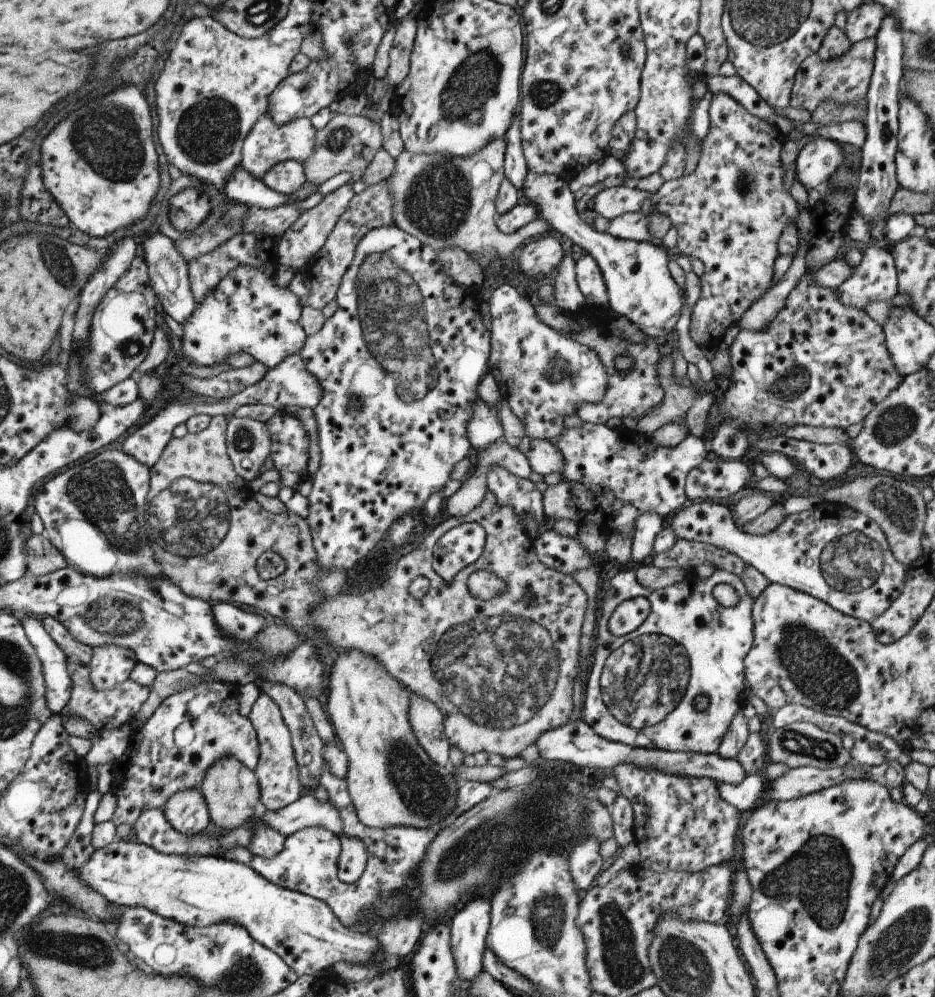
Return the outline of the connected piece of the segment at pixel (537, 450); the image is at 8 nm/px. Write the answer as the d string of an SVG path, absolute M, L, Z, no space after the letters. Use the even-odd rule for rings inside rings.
M531 438L529 449L524 455L529 468L542 477L551 472L559 473L559 468L563 468L561 453L550 440Z

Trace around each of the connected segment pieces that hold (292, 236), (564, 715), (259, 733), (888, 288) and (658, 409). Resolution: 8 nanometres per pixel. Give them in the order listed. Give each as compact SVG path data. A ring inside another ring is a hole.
M348 181L322 196L321 200L313 208L301 212L297 216L297 220L289 225L289 228L285 230L277 241L277 263L289 266L293 271L304 265L308 266L311 258L315 256L315 252L319 252L323 242L327 240L327 236L335 228L339 216L343 214L351 198L353 198L353 192L351 182Z
M486 491L485 498L475 508L472 508L469 514L464 514L459 518L448 518L440 521L423 538L421 544L418 544L416 547L413 546L413 550L403 554L403 556L398 555L395 563L389 566L389 571L383 579L381 586L376 585L363 591L349 591L347 594L339 593L337 596L333 596L333 598L323 600L315 608L311 608L311 624L315 626L315 632L319 632L319 636L323 638L323 644L331 646L333 651L349 648L357 649L359 652L363 652L363 654L373 656L373 658L379 660L379 664L383 664L387 674L393 676L395 680L399 680L399 683L403 684L407 690L413 692L415 696L421 696L423 700L429 700L431 704L435 704L435 708L439 710L439 714L443 718L443 734L447 737L448 743L458 748L463 755L485 751L502 756L504 759L517 757L521 751L526 750L527 746L533 745L533 742L536 742L536 738L539 738L543 732L547 732L549 728L557 728L564 725L574 710L571 696L573 696L573 682L575 674L577 674L577 666L579 666L579 630L581 630L583 616L587 608L587 596L580 584L575 582L573 578L570 578L569 575L561 574L556 570L543 566L535 558L532 541L526 534L520 520L511 512L511 508L509 506L497 505L491 492ZM462 522L475 522L483 528L485 535L483 552L481 552L481 556L473 564L458 571L448 583L431 569L431 549L442 534L445 534L447 530L451 530L453 526L457 526ZM475 570L493 572L497 578L501 578L505 582L505 590L501 594L497 594L495 598L491 598L491 600L473 598L469 594L466 582L469 574ZM417 576L423 576L429 581L428 590L420 599L414 599L407 593L407 587L412 579L417 578Z
M260 692L258 698L253 702L248 719L255 729L255 738L259 745L258 763L253 772L258 780L260 801L266 810L278 811L301 796L302 788L297 778L291 735L281 718L279 707L265 693Z
M869 244L851 276L833 289L843 306L863 310L871 300L891 300L897 293L896 270L885 245Z
M663 355L657 360L657 376L659 386L663 390L663 400L651 408L649 414L642 415L636 419L634 431L644 436L651 436L659 426L669 422L684 422L686 410L697 398L696 386L689 382L673 382L672 374L673 360L670 355Z

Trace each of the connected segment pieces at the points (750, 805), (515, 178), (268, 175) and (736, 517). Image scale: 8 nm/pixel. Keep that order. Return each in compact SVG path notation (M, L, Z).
M760 774L746 775L743 780L737 784L727 784L724 782L717 784L717 794L723 802L727 802L746 815L747 812L755 809L761 801L766 799L766 786L763 784L765 778Z
M515 114L511 124L503 134L505 139L505 152L503 159L504 178L516 189L521 189L527 166L520 143L519 116Z
M293 159L274 164L263 173L260 179L269 190L285 196L290 196L306 181L302 163Z
M753 490L753 492L741 498L733 506L728 507L731 513L733 524L740 530L747 526L751 520L761 516L768 508L774 504L776 498L772 498L766 493Z

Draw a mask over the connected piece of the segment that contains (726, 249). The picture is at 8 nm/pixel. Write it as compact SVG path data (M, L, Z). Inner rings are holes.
M723 92L710 94L708 118L709 128L700 144L699 159L689 175L663 181L654 193L625 184L605 188L591 198L595 212L607 219L639 210L651 214L656 209L657 213L665 214L670 226L677 230L677 254L701 260L703 274L698 276L701 290L699 299L691 308L688 327L689 336L697 345L710 343L712 339L719 340L719 336L722 337L727 328L737 324L747 308L774 285L771 280L773 263L779 254L777 240L787 224L795 224L799 214L797 204L790 192L785 190L781 178L779 152L786 138L767 121L749 114L741 104Z

